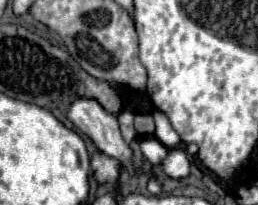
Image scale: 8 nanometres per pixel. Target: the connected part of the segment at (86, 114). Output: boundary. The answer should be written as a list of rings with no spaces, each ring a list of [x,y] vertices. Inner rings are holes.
[[[74,99],[66,109],[66,115],[76,129],[86,133],[94,141],[100,151],[116,157],[128,171],[132,171],[132,151],[120,135],[118,119],[108,113],[96,99]]]

